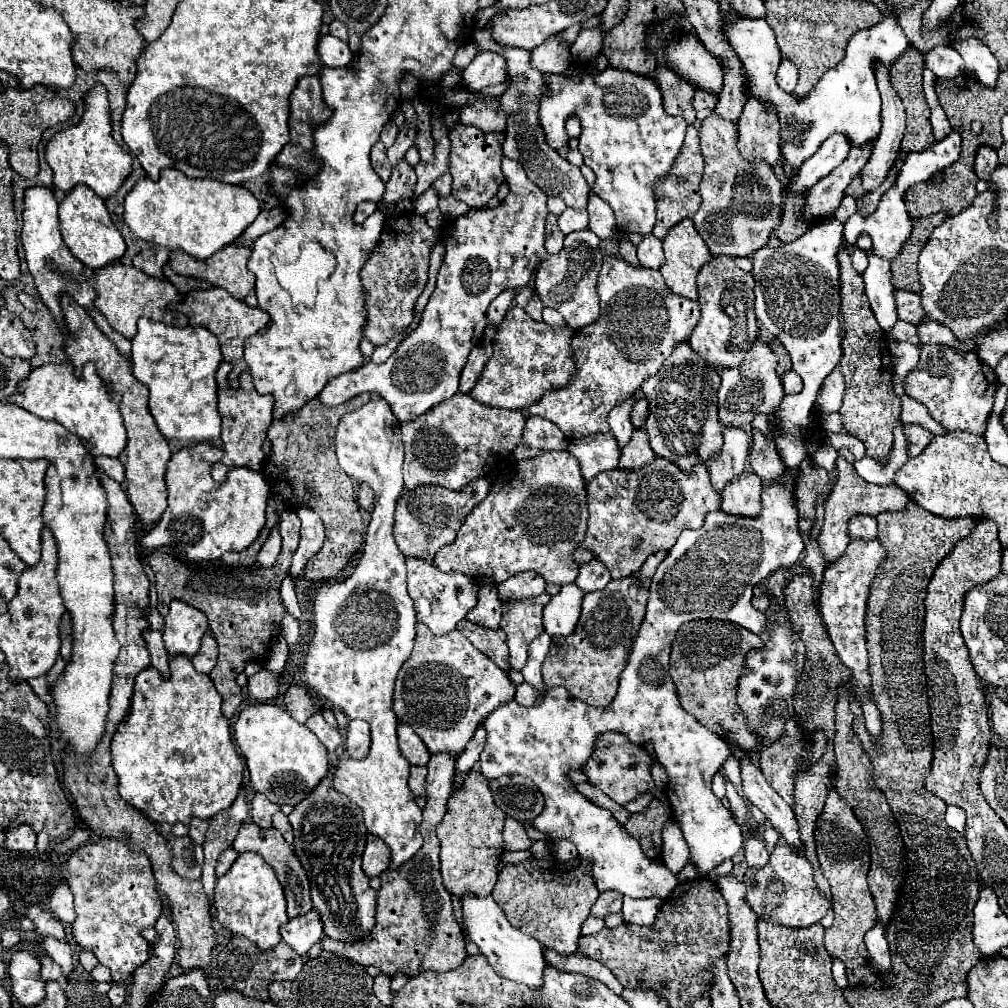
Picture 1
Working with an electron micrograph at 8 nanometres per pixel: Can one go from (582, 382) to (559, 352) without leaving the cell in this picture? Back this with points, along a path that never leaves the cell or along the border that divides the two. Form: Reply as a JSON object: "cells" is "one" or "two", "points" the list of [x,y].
{"cells":"two","points":[[526,412],[528,406],[540,400],[546,392],[563,388],[573,377],[575,364],[574,359],[570,356],[573,331]]}

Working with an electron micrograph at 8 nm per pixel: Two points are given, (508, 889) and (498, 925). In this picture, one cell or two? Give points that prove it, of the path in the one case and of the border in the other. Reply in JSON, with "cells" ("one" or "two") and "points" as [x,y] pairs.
{"cells":"two","points":[[491,895],[498,903],[498,906],[502,907],[510,924],[513,924],[514,928],[518,928],[520,932],[536,938],[543,947]]}

